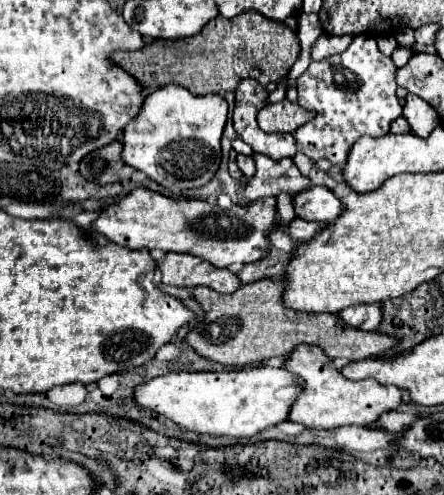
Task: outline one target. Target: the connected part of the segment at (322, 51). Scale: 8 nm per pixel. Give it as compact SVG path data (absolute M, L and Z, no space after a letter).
M321 35L315 45L313 45L313 61L317 59L325 59L329 55L337 55L341 51L345 51L349 47L349 43L353 41L353 35L343 35L343 37L335 37L335 35Z

